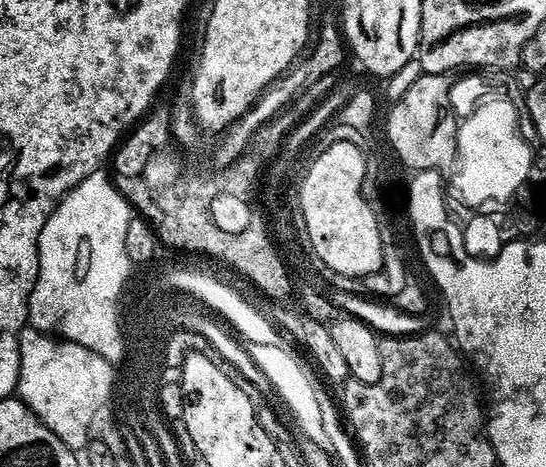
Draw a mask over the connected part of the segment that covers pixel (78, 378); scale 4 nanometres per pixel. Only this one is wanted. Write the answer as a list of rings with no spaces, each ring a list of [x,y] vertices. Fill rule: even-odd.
[[[24,328],[19,337],[19,382],[17,396],[31,408],[35,418],[61,443],[70,449],[82,450],[85,435],[85,419],[89,419],[94,405],[105,393],[109,371],[104,361],[99,361],[89,347],[81,347],[72,341],[65,341],[50,333]]]

